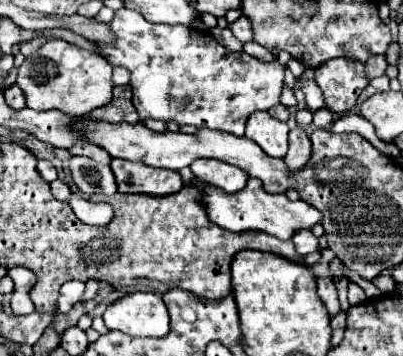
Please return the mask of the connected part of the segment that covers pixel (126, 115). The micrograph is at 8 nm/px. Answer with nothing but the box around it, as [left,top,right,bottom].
[90,86,138,122]

